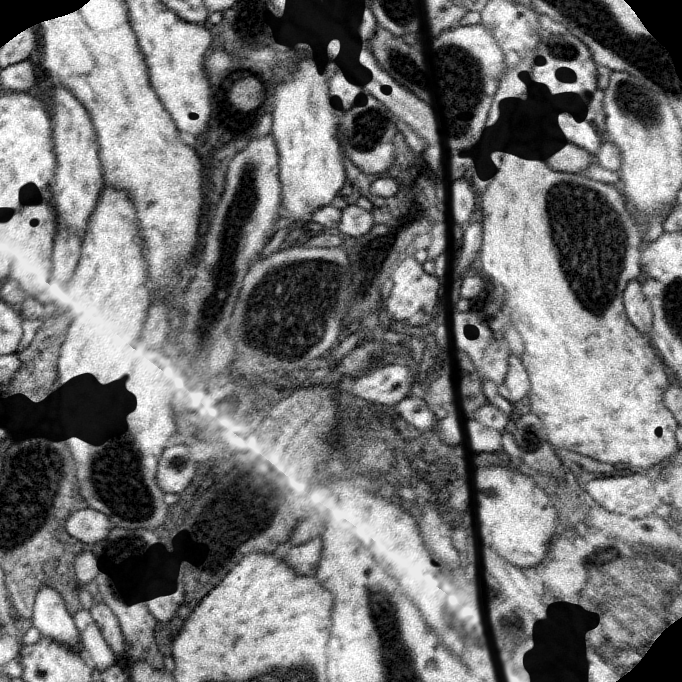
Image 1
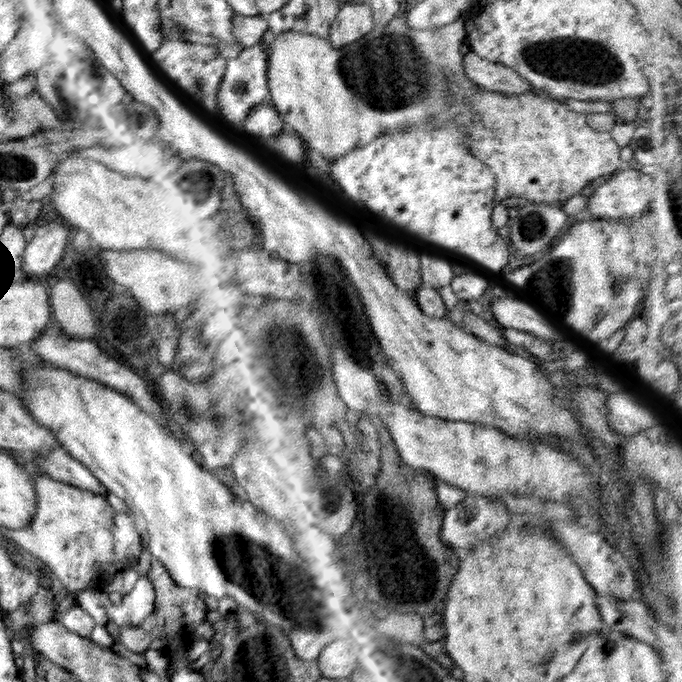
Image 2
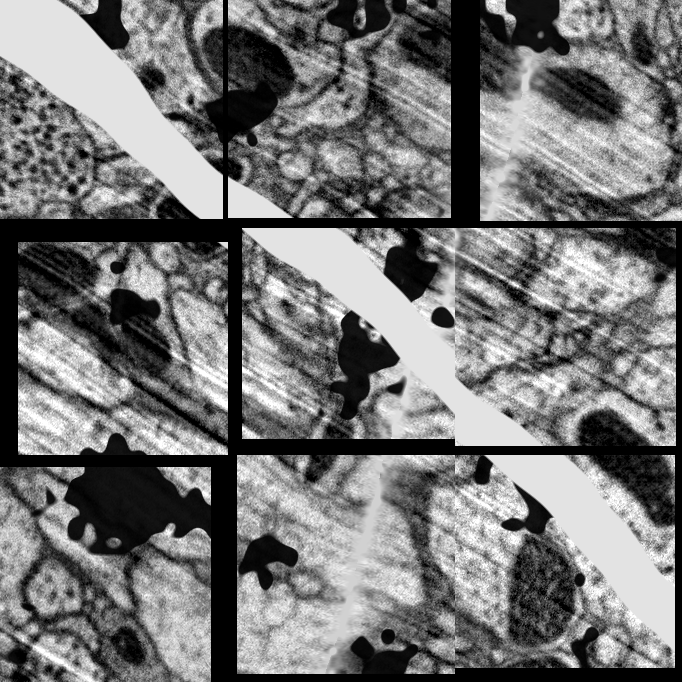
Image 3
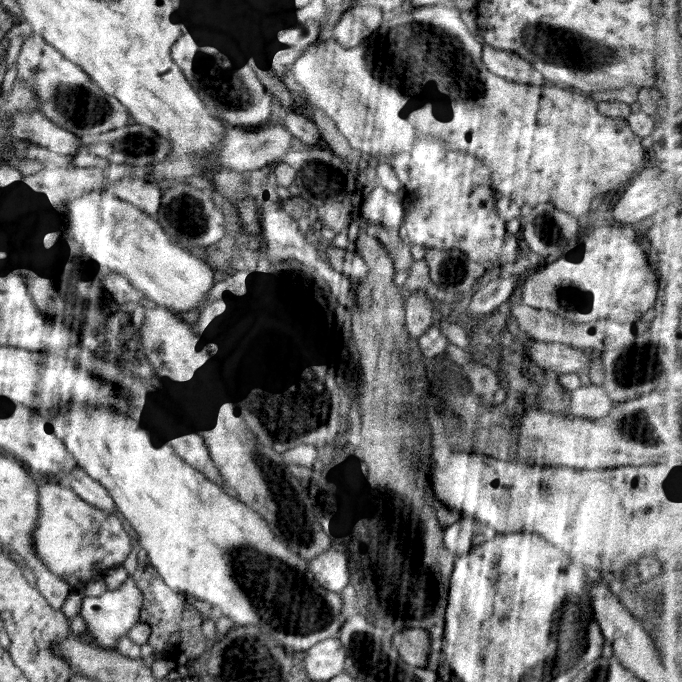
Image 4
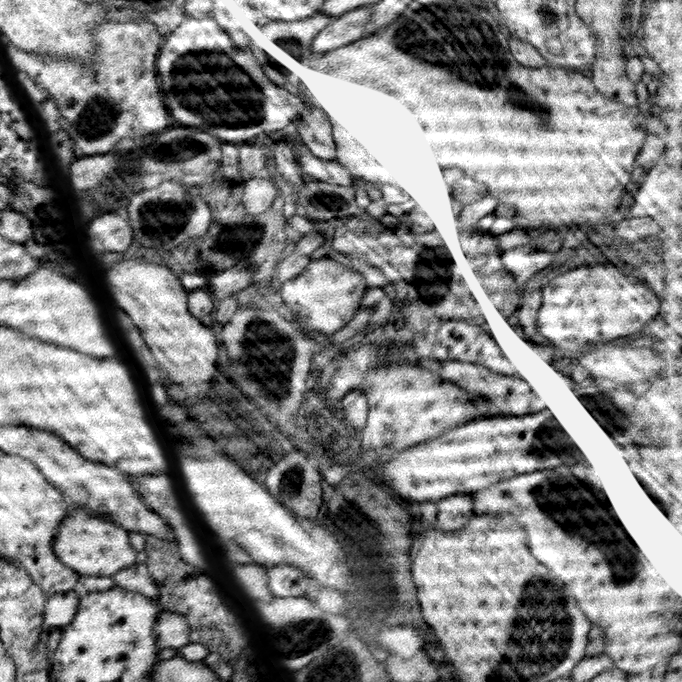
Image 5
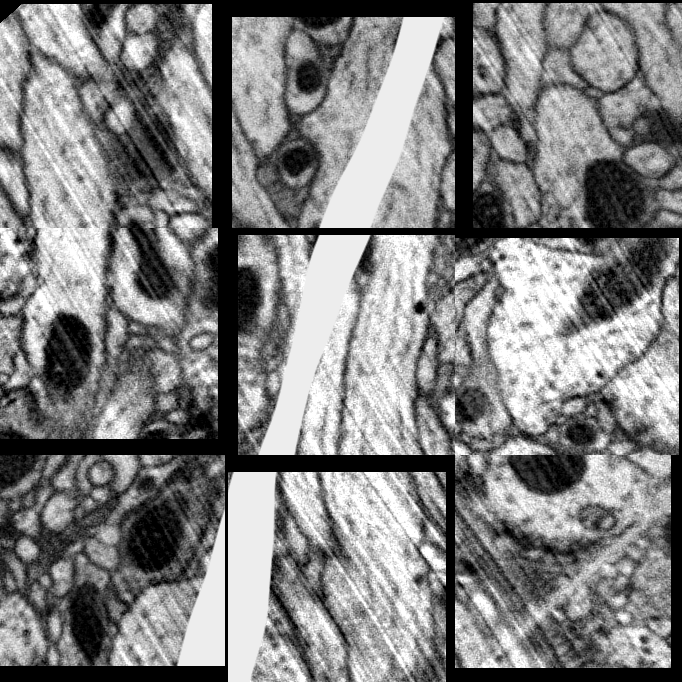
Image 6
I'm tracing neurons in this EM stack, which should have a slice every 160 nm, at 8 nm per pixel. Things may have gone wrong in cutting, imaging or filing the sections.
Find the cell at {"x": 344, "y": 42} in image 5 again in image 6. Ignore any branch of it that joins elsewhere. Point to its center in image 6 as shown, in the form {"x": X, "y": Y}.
{"x": 654, "y": 162}

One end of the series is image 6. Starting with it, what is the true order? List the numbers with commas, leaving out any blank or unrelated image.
6, 2, 4, 1, 5, 3

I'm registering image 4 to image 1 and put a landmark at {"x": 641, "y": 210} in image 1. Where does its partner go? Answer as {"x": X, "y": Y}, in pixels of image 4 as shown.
{"x": 437, "y": 5}

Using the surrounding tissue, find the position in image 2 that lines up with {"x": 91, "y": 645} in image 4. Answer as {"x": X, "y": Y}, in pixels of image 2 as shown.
{"x": 101, "y": 648}

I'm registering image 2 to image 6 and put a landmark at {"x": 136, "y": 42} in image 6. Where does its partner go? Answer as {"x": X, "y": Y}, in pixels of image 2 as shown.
{"x": 24, "y": 265}

